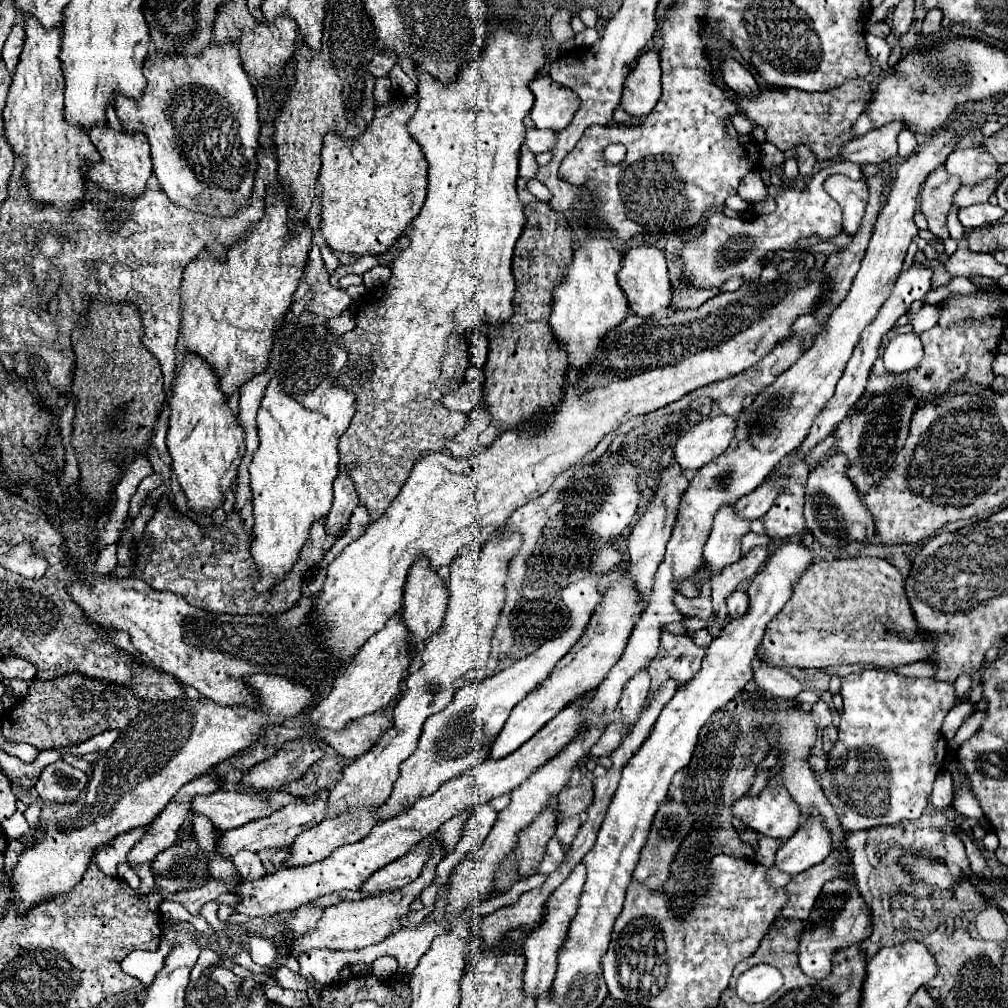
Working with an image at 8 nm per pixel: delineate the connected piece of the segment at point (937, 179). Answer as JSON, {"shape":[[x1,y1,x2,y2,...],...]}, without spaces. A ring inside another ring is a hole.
{"shape":[[938,167,928,175,920,191,920,209,928,219,928,229,940,239,950,237,946,215,952,207,952,197,956,189,960,189,960,179,948,175,944,167]]}

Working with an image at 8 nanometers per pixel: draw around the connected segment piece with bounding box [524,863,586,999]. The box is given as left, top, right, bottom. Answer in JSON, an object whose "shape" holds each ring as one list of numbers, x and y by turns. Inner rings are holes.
{"shape":[[578,863,574,871,568,875,568,879,548,897,546,911,542,917,542,923,526,935,524,939,524,955,526,955,526,975,524,975,524,991,526,995,538,999,542,993,546,993,554,981,556,973,556,953,560,951,560,945,564,945,564,937,568,933,568,925,578,909,578,897,582,893,586,881,586,869,584,863]]}

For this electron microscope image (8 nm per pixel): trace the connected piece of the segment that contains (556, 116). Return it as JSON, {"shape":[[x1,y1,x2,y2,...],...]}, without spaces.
{"shape":[[550,77,532,79,530,91,536,97,530,117,538,129,564,129,580,107,580,99,576,97,576,93,568,87,558,85]]}

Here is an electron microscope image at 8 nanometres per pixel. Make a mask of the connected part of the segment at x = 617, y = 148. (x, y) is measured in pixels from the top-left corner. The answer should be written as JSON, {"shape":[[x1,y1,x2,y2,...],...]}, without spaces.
{"shape":[[622,144,609,145,604,151,604,159,608,164,616,164,626,156,625,147]]}

